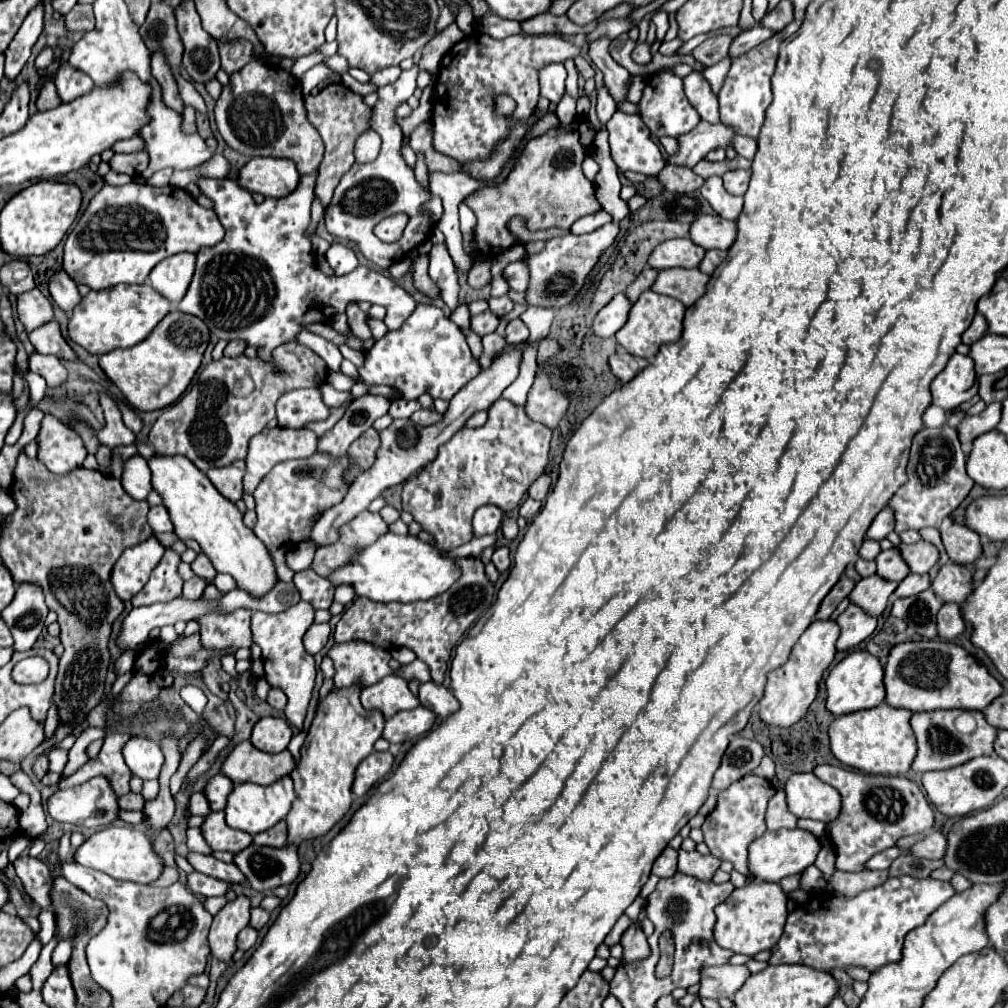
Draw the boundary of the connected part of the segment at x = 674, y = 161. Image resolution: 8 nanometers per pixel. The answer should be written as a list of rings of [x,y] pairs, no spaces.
[[[700,121],[694,127],[694,131],[678,137],[678,151],[674,155],[668,155],[666,163],[692,169],[698,161],[702,161],[706,157],[708,151],[712,151],[716,147],[726,147],[728,159],[734,159],[736,153],[730,147],[730,139],[734,135],[736,133],[730,127],[724,127],[722,123],[710,125],[710,123]]]

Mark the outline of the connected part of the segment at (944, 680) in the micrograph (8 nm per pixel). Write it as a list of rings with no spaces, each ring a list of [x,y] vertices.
[[[940,639],[900,643],[890,651],[884,673],[886,703],[912,713],[936,709],[984,711],[996,697],[1004,693],[1002,685],[968,651]]]

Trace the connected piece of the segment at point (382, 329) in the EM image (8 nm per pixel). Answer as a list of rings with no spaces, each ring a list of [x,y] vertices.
[[[366,317],[366,323],[368,323],[368,327],[370,327],[370,331],[372,331],[372,337],[374,339],[380,339],[386,331],[388,331],[388,327],[384,325],[384,321],[380,321],[380,319],[374,319],[374,317]]]

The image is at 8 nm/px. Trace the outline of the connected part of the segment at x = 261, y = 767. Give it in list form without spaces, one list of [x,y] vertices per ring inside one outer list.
[[[242,741],[234,747],[222,765],[222,773],[234,783],[258,783],[272,785],[274,781],[290,775],[296,767],[290,751],[280,751],[276,755],[256,749],[250,741]]]

